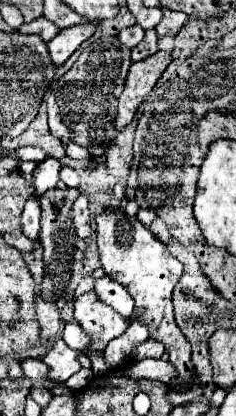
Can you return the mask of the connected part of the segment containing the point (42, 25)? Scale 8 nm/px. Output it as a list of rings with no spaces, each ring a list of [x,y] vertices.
[[[38,17],[38,19],[30,21],[30,23],[24,23],[18,31],[20,31],[20,33],[36,33],[36,35],[40,35],[40,37],[48,43],[60,29],[58,29],[54,23],[46,21],[44,17]]]

